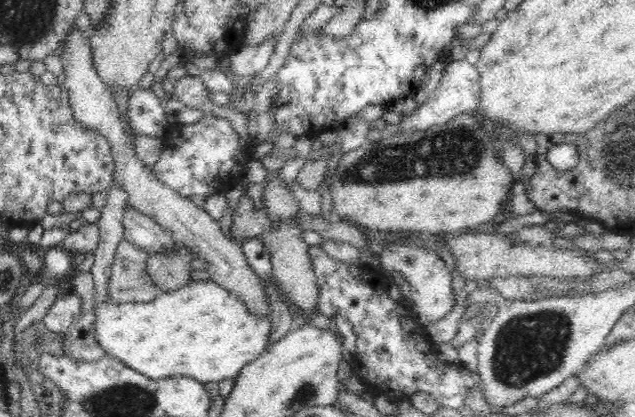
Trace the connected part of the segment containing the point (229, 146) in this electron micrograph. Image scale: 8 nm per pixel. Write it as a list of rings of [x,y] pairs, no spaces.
[[[211,113],[190,124],[174,125],[163,139],[160,159],[152,166],[151,172],[157,180],[185,198],[193,195],[206,197],[217,193],[225,194],[237,183],[241,183],[255,145],[248,143],[245,148],[229,121]]]

